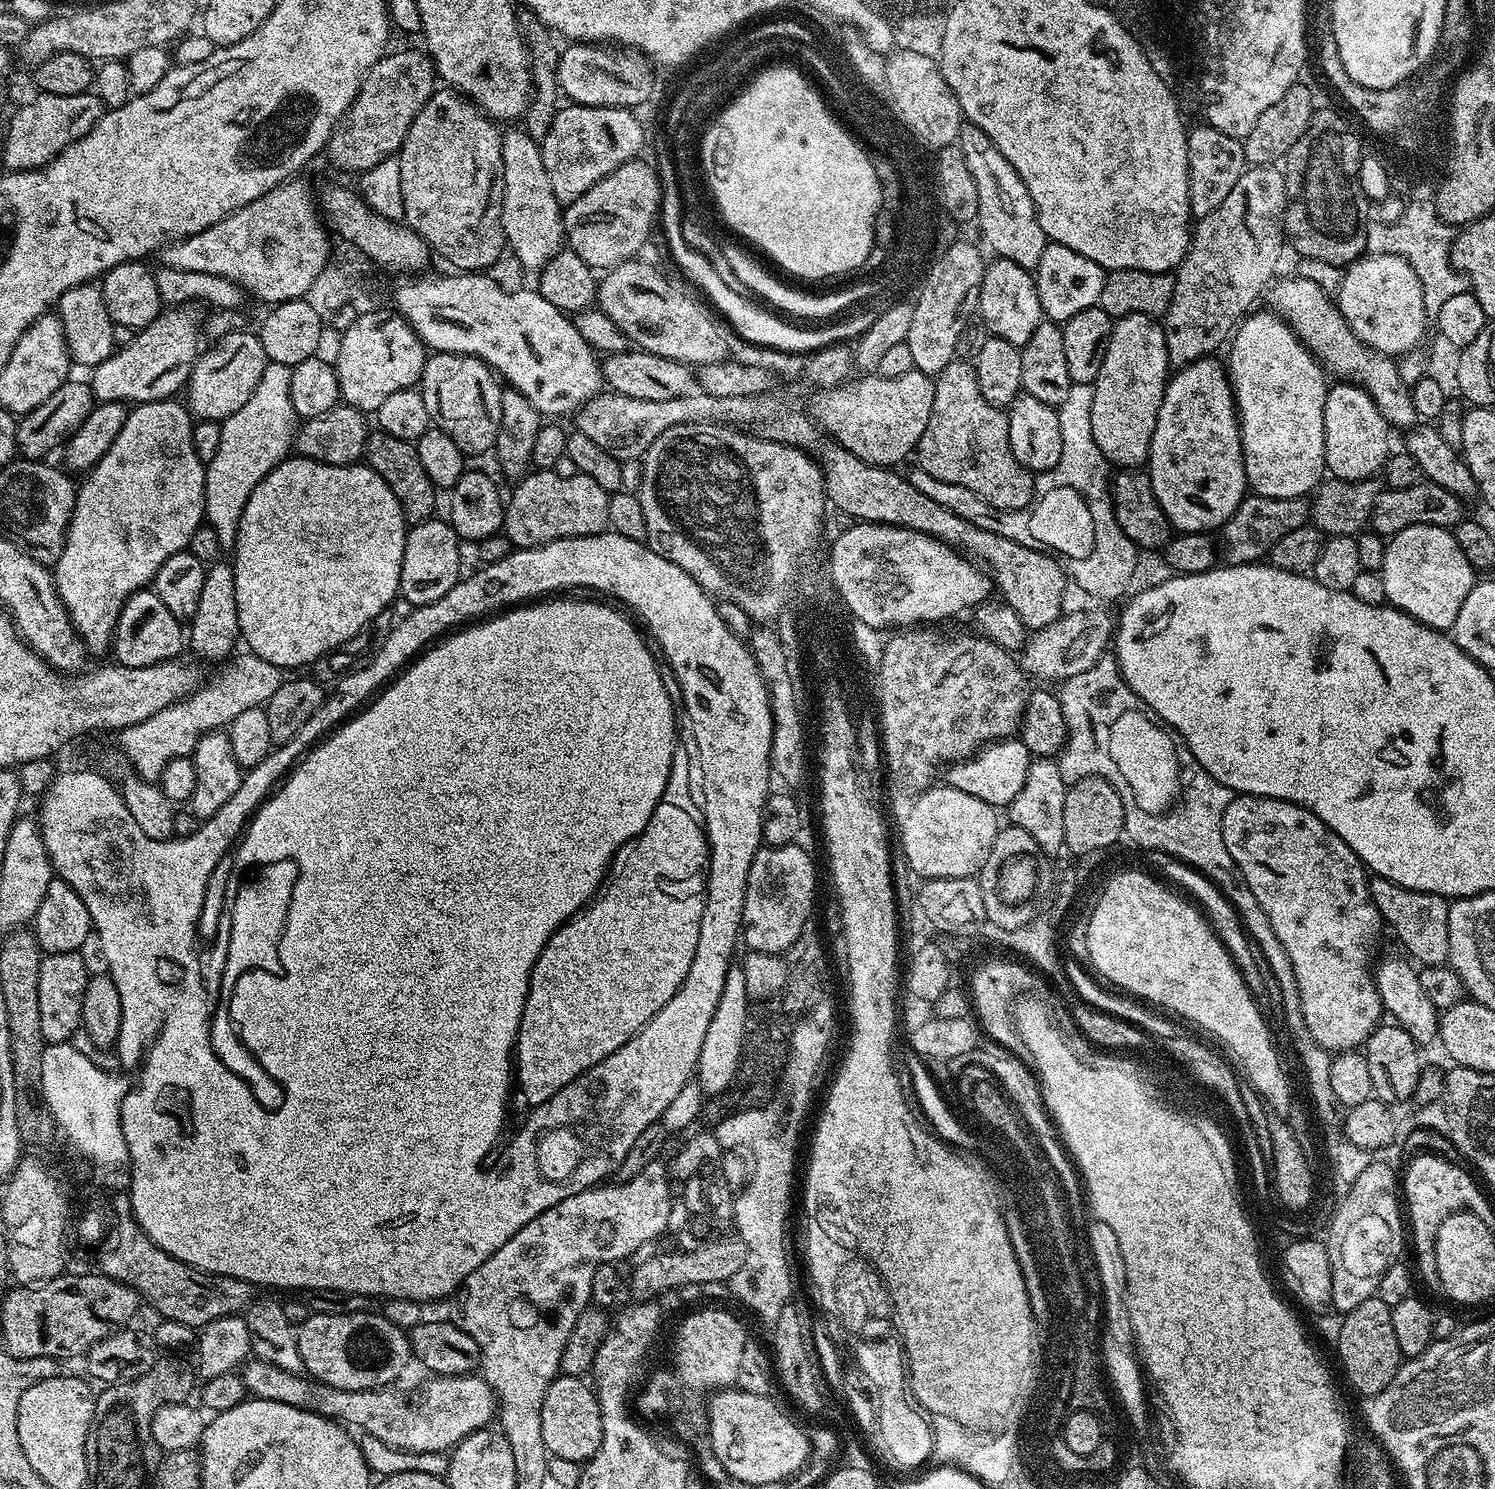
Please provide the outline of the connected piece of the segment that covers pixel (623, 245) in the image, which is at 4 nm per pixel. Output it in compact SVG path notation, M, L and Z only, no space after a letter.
M640 158L626 161L622 166L618 166L618 170L606 174L606 178L590 186L590 190L586 190L582 198L578 198L563 209L564 239L567 247L594 270L616 268L620 263L632 259L650 240L651 232L654 232L652 215L660 213L661 183L657 169L651 163L650 165L643 164L642 161L643 159Z

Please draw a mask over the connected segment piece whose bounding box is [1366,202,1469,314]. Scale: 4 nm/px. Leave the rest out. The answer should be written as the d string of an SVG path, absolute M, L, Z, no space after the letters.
M1412 202L1407 216L1398 222L1380 222L1373 219L1366 230L1366 249L1374 255L1398 255L1417 274L1424 291L1425 306L1434 314L1454 294L1469 291L1468 276L1452 265L1453 225L1448 224L1437 214L1429 202Z

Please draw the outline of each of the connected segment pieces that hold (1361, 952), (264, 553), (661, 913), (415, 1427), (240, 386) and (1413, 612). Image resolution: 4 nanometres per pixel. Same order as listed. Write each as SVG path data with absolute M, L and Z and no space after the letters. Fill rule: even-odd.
M1233 795L1222 814L1222 842L1238 866L1246 886L1254 890L1258 906L1266 910L1270 926L1290 956L1301 996L1305 1030L1317 1048L1331 1054L1351 1052L1367 1044L1370 1034L1381 1023L1382 1005L1376 989L1374 968L1368 959L1372 943L1382 929L1380 911L1368 892L1369 877L1364 863L1314 813L1288 800L1265 796Z
M293 455L278 465L258 486L254 486L254 494L246 502L246 510L242 510L242 522L238 522L238 534L234 555L230 560L234 570L234 602L238 606L238 626L240 627L240 640L248 643L247 651L258 658L264 659L274 666L289 670L300 668L303 664L315 665L316 661L327 657L327 652L343 649L350 638L361 635L371 620L375 621L381 614L389 611L392 599L397 599L400 590L400 575L402 574L402 554L406 546L409 525L404 518L404 511L394 498L394 490L386 486L386 482L368 467L367 463L354 464L323 464L317 460L310 460L306 456Z
M662 802L654 810L654 814L650 814L646 826L636 837L630 851L632 853L629 854L624 869L617 874L616 881L612 885L610 885L611 883L607 885L608 893L601 900L593 899L583 911L561 924L560 929L546 942L538 962L534 962L532 967L526 994L526 1006L522 1010L520 1029L516 1035L514 1049L514 1080L517 1085L520 1083L520 1092L529 1100L529 1105L535 1106L546 1102L552 1095L579 1078L582 1073L589 1072L591 1068L598 1066L606 1058L610 1058L610 1054L614 1054L614 1050L626 1046L626 1042L630 1042L630 1038L638 1035L651 1022L654 1014L658 1014L658 1010L662 1010L662 1006L666 1006L666 1002L670 1002L670 998L674 998L674 994L682 986L686 974L690 974L690 962L694 962L694 950L698 946L698 926L702 922L706 873L710 855L705 829L693 813L678 810L678 806L670 806ZM600 976L604 976L604 980L610 978L612 984L608 984L608 982L600 984Z
M249 1359L243 1365L242 1375L249 1393L257 1400L282 1402L286 1406L301 1408L327 1416L329 1420L361 1425L367 1434L374 1434L379 1442L398 1451L442 1452L465 1440L471 1432L489 1427L497 1419L498 1405L492 1387L483 1375L439 1376L417 1394L416 1400L392 1392L396 1390L338 1390L319 1380L295 1372L287 1372L265 1360Z
M248 331L227 332L213 343L216 345L209 352L204 350L197 355L186 385L186 407L196 420L222 422L230 418L234 410L242 410L242 406L246 406L250 394L254 394L254 386L262 382L262 374L270 361L266 350L262 350L259 335Z
M1419 524L1391 537L1384 549L1386 562L1382 562L1379 573L1382 586L1386 586L1387 603L1426 626L1451 630L1462 602L1466 602L1466 594L1478 579L1477 569L1468 566L1455 535L1447 528Z

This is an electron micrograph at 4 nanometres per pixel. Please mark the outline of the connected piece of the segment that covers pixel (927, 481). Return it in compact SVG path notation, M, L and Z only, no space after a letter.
M1074 384L1066 390L1066 399L1056 408L1058 426L1062 426L1062 458L1058 466L1035 477L1036 489L1032 500L1025 508L1017 512L1004 512L990 505L974 490L934 478L926 470L913 467L906 479L913 484L926 498L934 498L938 506L946 506L950 514L958 514L982 530L1002 534L1002 538L1016 540L1027 548L1047 550L1063 558L1065 572L1073 581L1084 584L1092 596L1100 600L1116 600L1132 584L1136 576L1136 555L1138 549L1130 538L1118 526L1112 509L1110 491L1110 464L1105 460L1102 450L1094 440L1093 427L1090 424L1091 407L1094 394L1093 385Z

